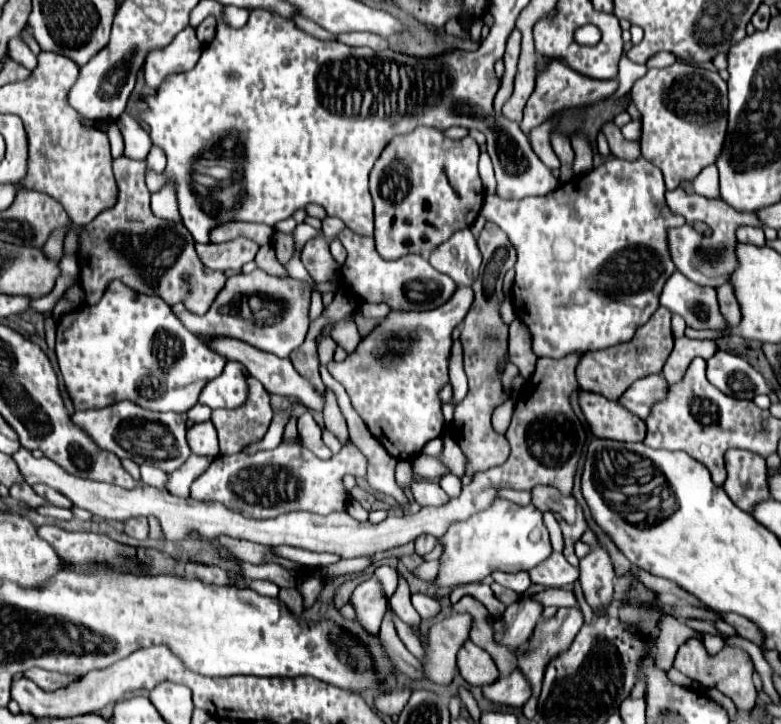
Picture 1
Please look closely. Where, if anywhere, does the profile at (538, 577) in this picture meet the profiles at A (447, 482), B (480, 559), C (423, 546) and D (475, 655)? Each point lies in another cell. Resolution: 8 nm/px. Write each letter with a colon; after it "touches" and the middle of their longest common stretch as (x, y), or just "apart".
A: apart
B: touches (540, 562)
C: apart
D: apart

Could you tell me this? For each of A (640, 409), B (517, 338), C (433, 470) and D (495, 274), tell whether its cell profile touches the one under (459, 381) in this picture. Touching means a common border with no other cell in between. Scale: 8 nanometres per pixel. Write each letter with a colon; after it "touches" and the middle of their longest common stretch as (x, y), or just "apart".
A: apart
B: apart
C: apart
D: touches (463, 367)

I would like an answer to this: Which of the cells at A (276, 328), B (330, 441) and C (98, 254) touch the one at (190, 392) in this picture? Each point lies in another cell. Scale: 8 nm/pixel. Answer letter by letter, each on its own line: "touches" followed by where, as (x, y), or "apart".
A: touches (181, 323)
B: apart
C: touches (130, 289)

